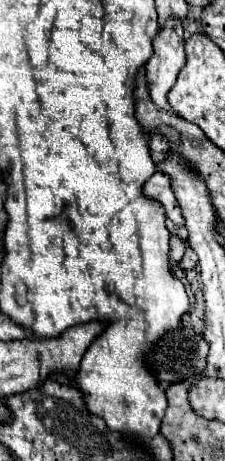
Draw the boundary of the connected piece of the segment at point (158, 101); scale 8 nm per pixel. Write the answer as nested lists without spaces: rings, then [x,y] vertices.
[[[169,21],[167,27],[159,31],[153,41],[153,57],[145,65],[145,79],[147,89],[153,105],[161,111],[175,113],[169,107],[167,93],[175,85],[179,69],[185,65],[185,51],[183,51],[183,27],[177,21]]]

